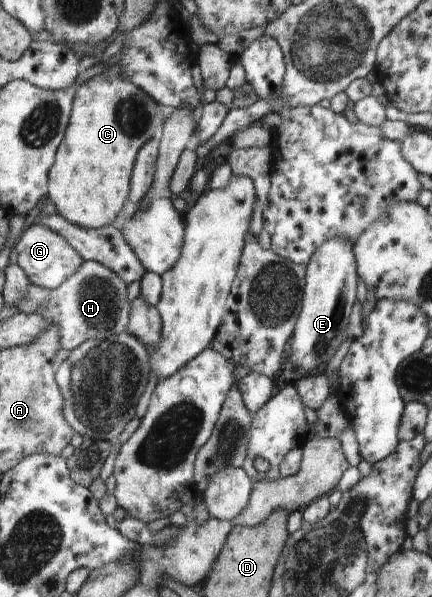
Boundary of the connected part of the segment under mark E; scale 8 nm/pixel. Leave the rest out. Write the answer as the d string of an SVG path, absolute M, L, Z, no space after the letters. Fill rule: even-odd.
M330 238L315 251L311 262L306 265L306 289L303 290L303 313L290 347L290 359L298 372L313 373L320 365L328 363L338 347L348 337L348 317L356 301L358 274L352 253L352 241Z

